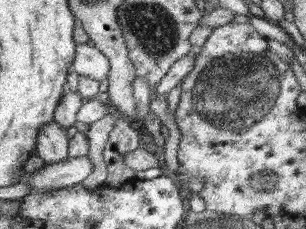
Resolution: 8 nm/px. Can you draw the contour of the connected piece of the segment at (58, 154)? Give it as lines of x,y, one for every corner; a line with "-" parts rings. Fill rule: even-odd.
52,119
47,125
44,125
37,136
37,147
35,152
38,153
47,164
54,164
69,159
70,136
64,125

